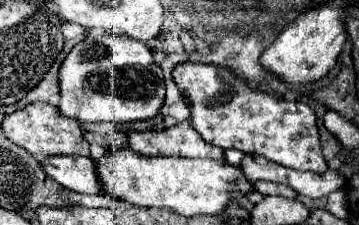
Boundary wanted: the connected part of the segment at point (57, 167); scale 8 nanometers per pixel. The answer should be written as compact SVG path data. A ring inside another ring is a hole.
M50 156L44 164L46 174L60 186L80 194L102 194L96 162L86 156Z

